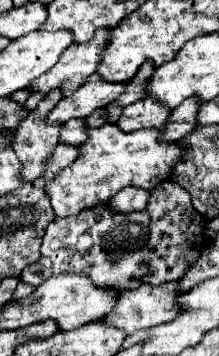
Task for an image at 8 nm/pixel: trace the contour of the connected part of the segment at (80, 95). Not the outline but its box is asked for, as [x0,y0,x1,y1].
[48,73,128,123]

